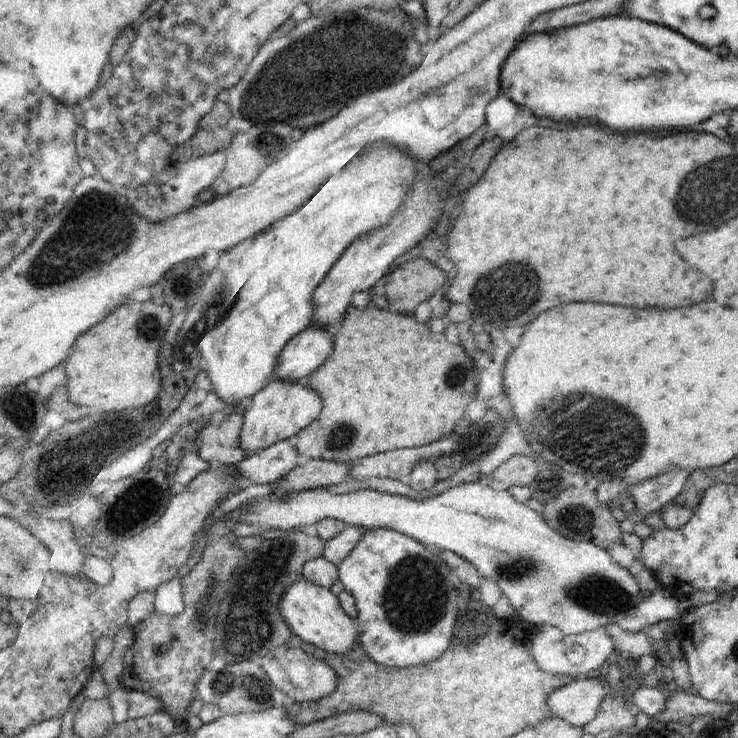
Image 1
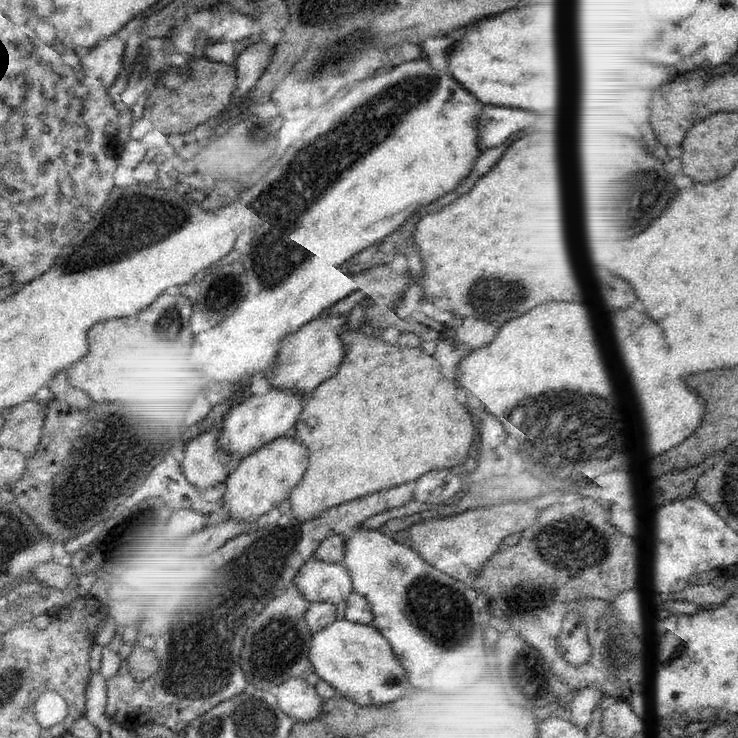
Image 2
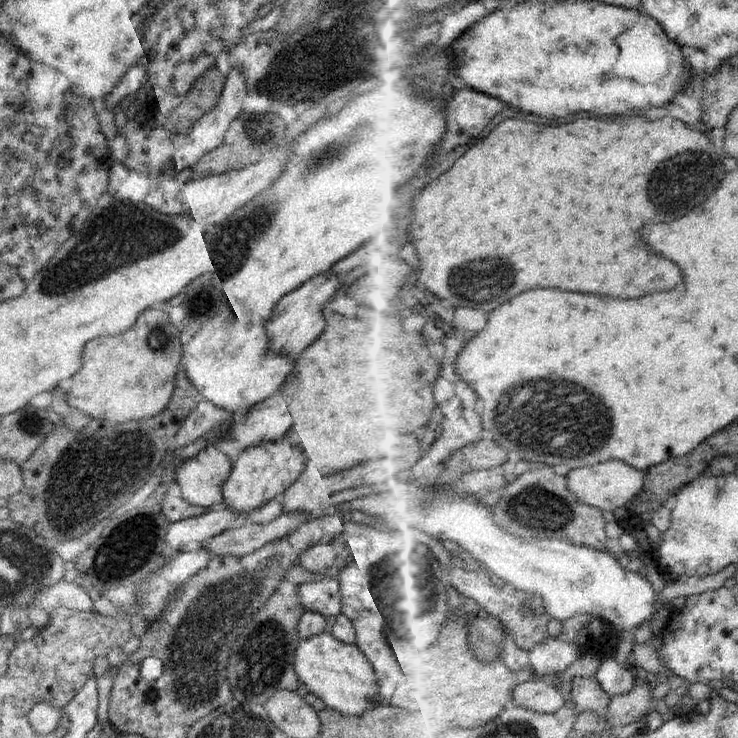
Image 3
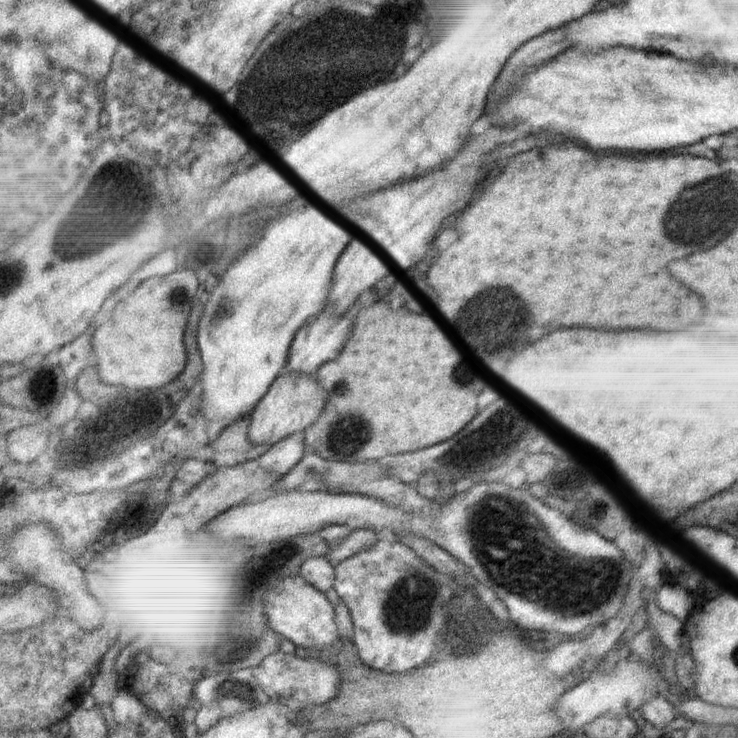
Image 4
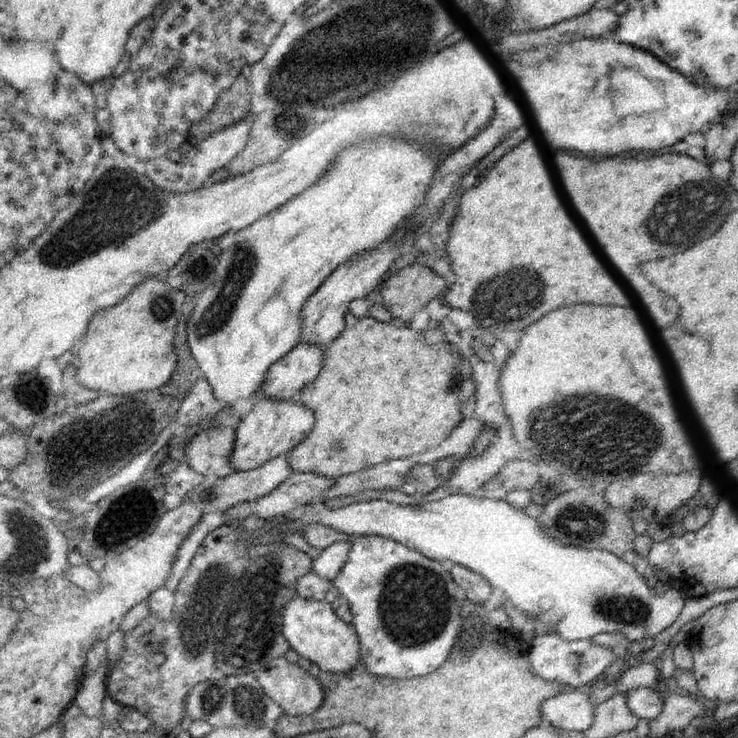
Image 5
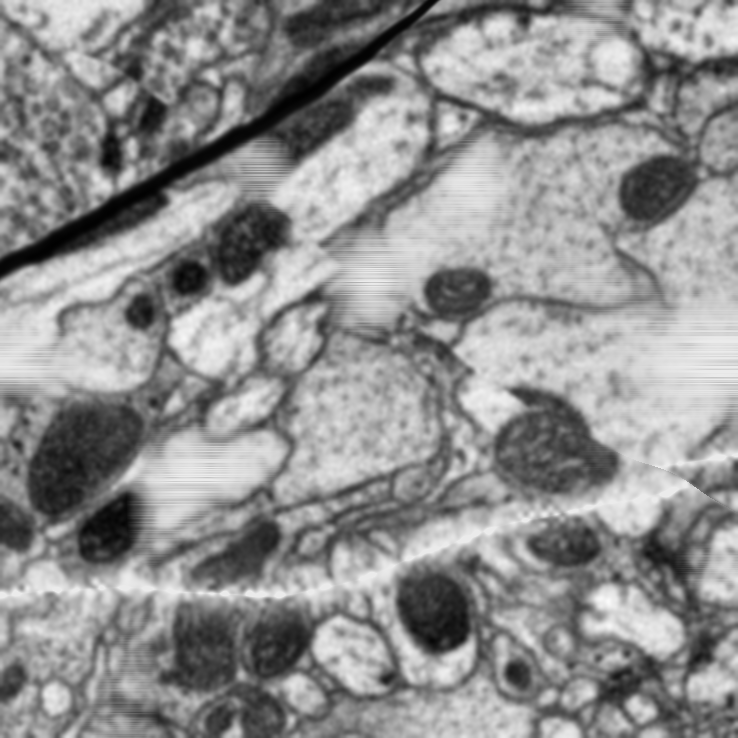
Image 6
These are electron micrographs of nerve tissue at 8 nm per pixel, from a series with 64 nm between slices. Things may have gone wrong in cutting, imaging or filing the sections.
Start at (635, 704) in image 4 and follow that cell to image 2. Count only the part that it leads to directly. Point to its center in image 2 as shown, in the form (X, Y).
(555, 733)

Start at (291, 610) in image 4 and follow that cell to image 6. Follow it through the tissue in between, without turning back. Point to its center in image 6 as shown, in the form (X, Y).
(358, 657)

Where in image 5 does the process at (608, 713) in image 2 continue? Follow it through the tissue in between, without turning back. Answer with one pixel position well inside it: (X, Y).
(610, 717)

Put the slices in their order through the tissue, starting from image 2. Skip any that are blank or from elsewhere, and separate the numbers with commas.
2, 6, 3, 5, 1, 4

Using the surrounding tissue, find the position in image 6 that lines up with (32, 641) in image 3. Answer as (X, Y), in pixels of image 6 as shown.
(43, 615)

